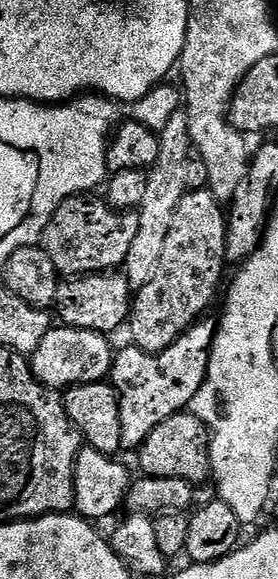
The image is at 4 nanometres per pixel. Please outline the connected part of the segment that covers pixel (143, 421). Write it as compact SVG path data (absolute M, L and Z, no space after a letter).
M204 317L185 332L169 349L150 355L148 351L127 345L123 352L114 356L109 382L119 395L121 405L121 441L124 448L138 449L143 442L169 417L186 411L191 406L197 389L207 376L211 346L215 340L217 323L214 318Z

